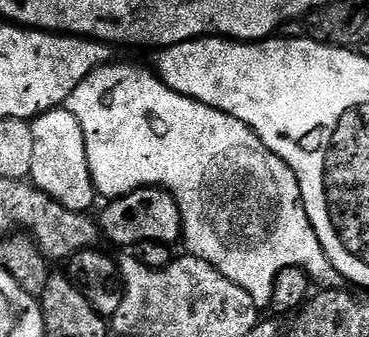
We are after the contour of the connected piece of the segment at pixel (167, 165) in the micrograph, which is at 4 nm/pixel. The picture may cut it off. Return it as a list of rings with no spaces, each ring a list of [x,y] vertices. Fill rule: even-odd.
[[[117,62],[99,64],[98,67],[93,68],[88,74],[88,78],[84,78],[84,82],[80,82],[80,86],[76,86],[76,90],[72,90],[72,94],[66,99],[64,106],[78,119],[84,130],[84,146],[88,154],[88,166],[92,174],[95,193],[99,197],[106,196],[105,199],[111,201],[120,196],[127,196],[137,188],[163,188],[164,191],[171,192],[180,206],[183,229],[188,230],[188,236],[190,232],[189,255],[200,258],[211,264],[216,270],[220,270],[220,274],[224,274],[224,278],[228,278],[228,282],[240,286],[240,290],[244,290],[244,294],[248,294],[248,298],[252,298],[252,302],[258,309],[269,309],[276,274],[280,274],[280,270],[284,270],[288,266],[303,268],[315,285],[322,284],[318,286],[338,286],[343,283],[342,275],[337,272],[330,259],[324,254],[324,250],[320,246],[320,238],[316,238],[316,230],[302,205],[300,182],[296,178],[296,174],[276,153],[268,150],[268,146],[264,146],[262,139],[248,126],[244,126],[244,122],[240,122],[212,106],[204,106],[192,98],[184,98],[184,94],[176,94],[176,90],[169,88],[158,77],[157,71],[150,69],[149,72],[148,69],[141,68],[138,64],[117,64]]]

